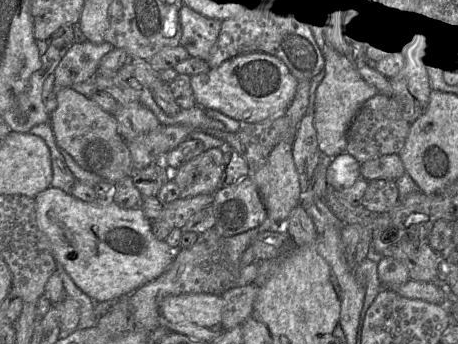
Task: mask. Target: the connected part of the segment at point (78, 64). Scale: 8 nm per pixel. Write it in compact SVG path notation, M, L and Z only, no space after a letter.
M74 41L54 71L52 93L44 100L50 115L57 107L57 93L63 88L88 81L97 72L103 56L114 47L109 42L94 44L90 41Z

